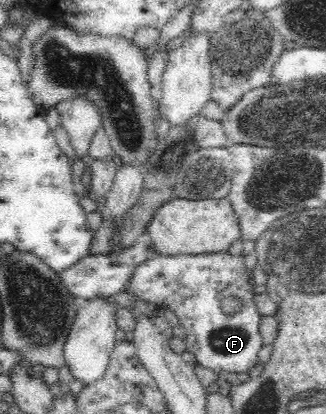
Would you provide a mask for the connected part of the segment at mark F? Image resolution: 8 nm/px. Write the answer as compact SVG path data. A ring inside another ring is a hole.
M226 251L203 255L155 255L151 259L145 259L135 268L128 283L128 291L144 299L149 305L153 303L156 306L167 305L177 315L183 329L185 329L186 351L193 353L195 363L199 363L199 365L211 369L217 374L220 371L228 371L229 373L249 372L251 367L257 365L257 353L264 343L261 341L259 333L261 314L257 311L253 301L253 297L256 295L253 292L254 283L245 271L243 263L245 260L241 254L231 255ZM230 295L238 297L242 306L239 312L226 315L221 308L221 301Z

